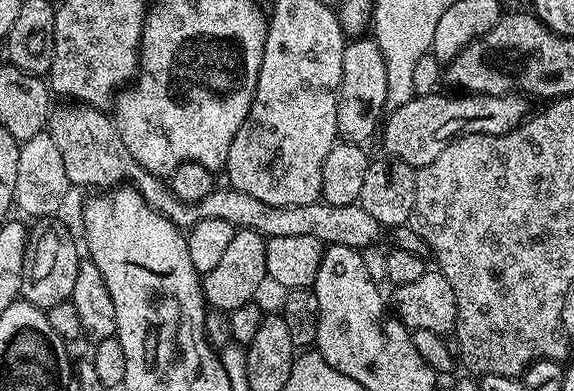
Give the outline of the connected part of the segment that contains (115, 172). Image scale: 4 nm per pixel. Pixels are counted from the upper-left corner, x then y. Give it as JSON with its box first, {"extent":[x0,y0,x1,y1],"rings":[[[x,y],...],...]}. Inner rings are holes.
{"extent":[48,103,380,251],"rings":[[[62,103],[59,107],[51,108],[50,120],[48,122],[48,132],[54,138],[54,142],[60,147],[60,155],[64,155],[64,171],[68,171],[68,179],[71,186],[78,185],[102,185],[98,187],[106,187],[111,183],[118,183],[122,176],[131,177],[133,184],[136,186],[142,198],[150,204],[163,217],[167,217],[173,225],[179,227],[189,227],[195,225],[202,219],[224,219],[224,223],[232,223],[235,230],[251,229],[256,231],[261,237],[267,239],[271,237],[279,237],[280,235],[312,235],[316,239],[322,241],[323,246],[327,245],[347,245],[353,249],[362,251],[367,247],[375,244],[380,233],[380,226],[376,223],[376,219],[372,219],[372,215],[368,215],[368,211],[364,211],[362,206],[355,203],[352,205],[327,205],[319,203],[316,205],[305,205],[304,207],[272,207],[268,203],[260,203],[260,199],[252,199],[252,195],[244,195],[244,191],[236,191],[229,187],[215,188],[214,192],[208,195],[208,199],[202,199],[200,203],[195,205],[186,205],[182,201],[174,198],[173,193],[159,178],[147,173],[141,169],[139,165],[135,165],[127,153],[124,143],[118,134],[118,126],[114,124],[109,116],[106,117],[99,108],[81,103]]]}

